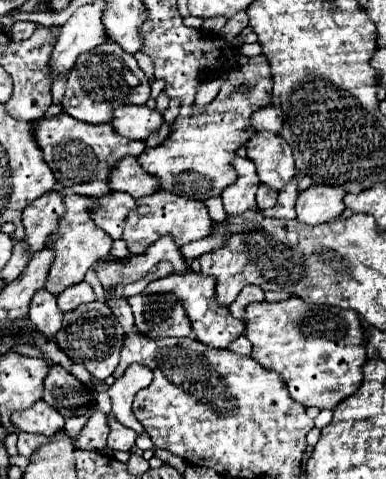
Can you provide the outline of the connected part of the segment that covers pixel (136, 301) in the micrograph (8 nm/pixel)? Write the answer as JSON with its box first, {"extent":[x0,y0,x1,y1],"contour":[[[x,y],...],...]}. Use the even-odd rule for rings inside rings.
{"extent":[127,295,191,339],"contour":[[[135,295],[127,301],[133,307],[135,327],[143,335],[153,339],[191,335],[191,321],[175,295]]]}

